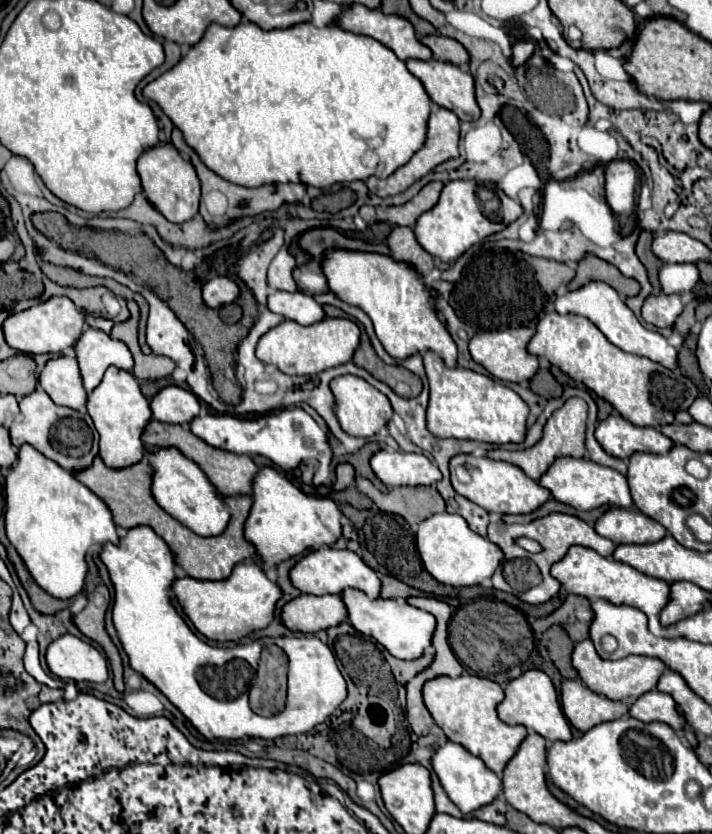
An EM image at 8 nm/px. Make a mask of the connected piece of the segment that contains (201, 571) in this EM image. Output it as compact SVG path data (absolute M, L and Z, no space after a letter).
M147 451L139 463L123 467L123 469L111 469L99 457L95 457L95 461L87 469L79 469L79 471L71 471L71 473L83 485L87 485L111 509L113 521L117 527L129 529L135 525L149 525L161 539L165 539L175 561L183 567L183 571L187 575L191 575L195 579L213 579L213 581L229 577L233 565L255 555L253 547L243 539L243 523L251 509L251 495L229 497L231 521L229 521L227 529L217 537L201 537L201 535L193 533L191 529L187 529L185 525L181 525L177 519L173 519L169 513L165 513L157 505L157 501L151 493L151 481L153 481L155 469L149 461L149 453L151 451Z

